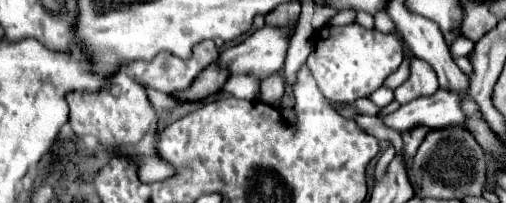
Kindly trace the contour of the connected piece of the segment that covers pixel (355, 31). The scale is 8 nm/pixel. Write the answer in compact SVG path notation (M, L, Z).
M360 24L346 26L324 26L312 36L312 52L306 60L318 88L328 100L354 102L356 98L370 96L382 86L384 78L390 76L404 60L404 46L396 34L384 34L376 28L368 30Z

